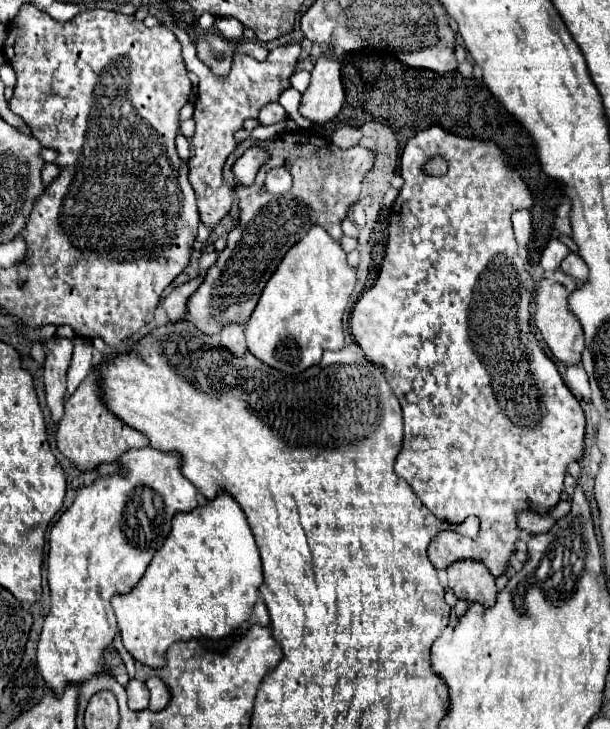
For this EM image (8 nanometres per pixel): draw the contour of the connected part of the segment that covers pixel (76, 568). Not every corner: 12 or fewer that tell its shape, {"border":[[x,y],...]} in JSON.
{"border":[[129,450],[49,534],[37,646],[53,694],[111,674],[115,594],[177,512],[179,458]]}

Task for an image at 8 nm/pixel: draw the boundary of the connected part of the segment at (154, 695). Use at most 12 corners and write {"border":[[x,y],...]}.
{"border":[[151,676],[149,708],[163,710],[171,698],[161,678]]}

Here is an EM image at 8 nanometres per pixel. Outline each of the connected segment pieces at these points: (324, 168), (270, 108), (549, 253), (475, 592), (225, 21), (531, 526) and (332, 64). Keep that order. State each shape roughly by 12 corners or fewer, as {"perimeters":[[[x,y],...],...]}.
{"perimeters":[[[315,134],[247,138],[293,186],[235,188],[239,224],[187,302],[209,336],[251,318],[287,250],[341,222],[373,168],[372,150]],[[267,104],[259,112],[263,126],[283,122],[287,118],[283,106]],[[557,238],[549,240],[539,264],[557,270],[569,248]],[[481,562],[447,568],[449,590],[467,604],[493,606],[495,578]],[[217,18],[215,28],[231,42],[241,42],[243,24],[235,18]],[[535,512],[517,516],[519,528],[533,536],[549,530],[557,520]],[[323,56],[299,102],[299,114],[321,126],[345,102],[341,66]]]}

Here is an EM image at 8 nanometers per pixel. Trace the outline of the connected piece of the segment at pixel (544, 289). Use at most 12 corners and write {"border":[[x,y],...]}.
{"border":[[575,278],[535,286],[533,324],[553,358],[581,362],[583,330],[567,306]]}

